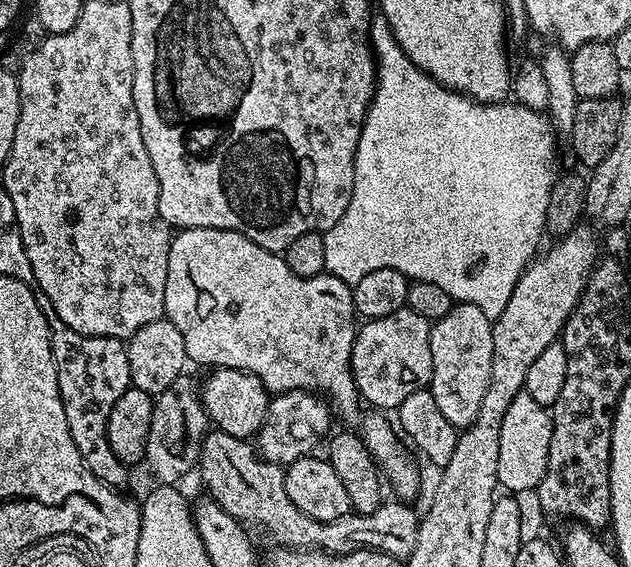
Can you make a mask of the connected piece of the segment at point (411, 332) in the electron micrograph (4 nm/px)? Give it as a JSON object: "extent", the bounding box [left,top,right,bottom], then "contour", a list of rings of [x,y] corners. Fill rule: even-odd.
{"extent":[351,307,433,411],"contour":[[[406,307],[393,311],[393,315],[364,320],[358,326],[351,352],[351,374],[359,389],[360,398],[366,404],[368,401],[371,407],[379,411],[395,411],[401,403],[405,403],[405,399],[409,399],[409,395],[430,386],[433,379],[433,347],[429,345],[431,327],[432,322]]]}

